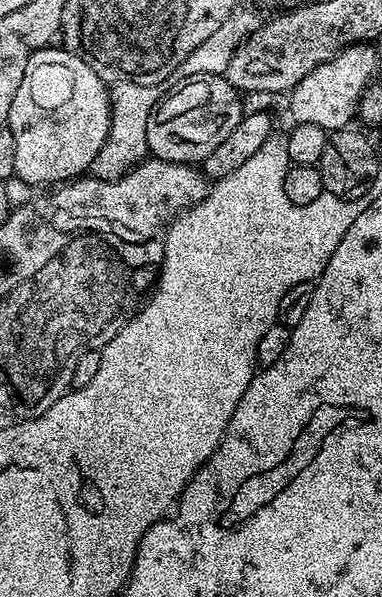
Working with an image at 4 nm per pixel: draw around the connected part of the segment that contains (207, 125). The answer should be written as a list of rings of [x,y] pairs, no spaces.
[[[202,71],[194,77],[186,77],[180,82],[178,89],[173,89],[164,94],[157,106],[151,111],[147,119],[147,127],[143,130],[143,145],[148,152],[158,161],[170,161],[171,163],[183,163],[184,165],[193,165],[194,163],[204,163],[207,155],[239,127],[242,112],[242,94],[233,88],[220,72]]]

